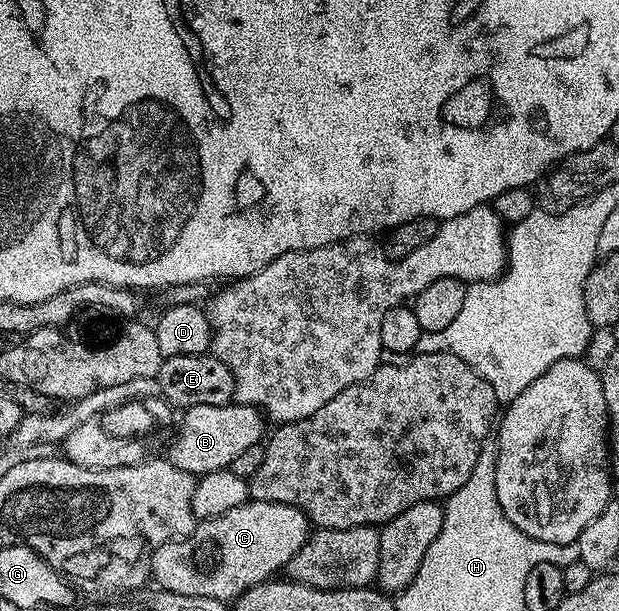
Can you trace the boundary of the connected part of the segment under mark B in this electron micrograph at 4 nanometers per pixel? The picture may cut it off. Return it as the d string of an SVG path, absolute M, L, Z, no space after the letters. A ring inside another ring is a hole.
M231 403L229 405L197 405L185 410L181 414L182 426L178 429L178 434L174 437L174 446L168 453L169 461L180 471L188 471L195 475L220 471L231 468L240 459L243 451L248 451L248 447L259 444L262 437L262 421L264 417L253 405L240 405Z

